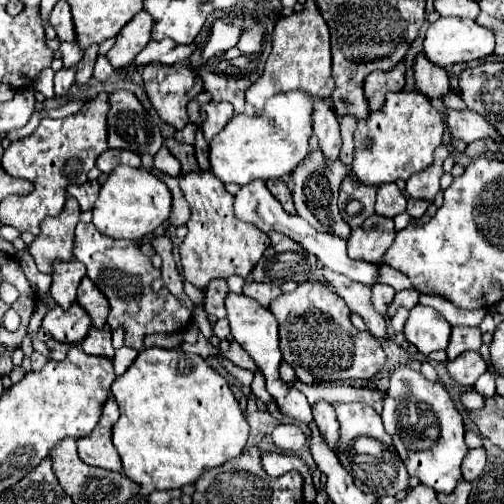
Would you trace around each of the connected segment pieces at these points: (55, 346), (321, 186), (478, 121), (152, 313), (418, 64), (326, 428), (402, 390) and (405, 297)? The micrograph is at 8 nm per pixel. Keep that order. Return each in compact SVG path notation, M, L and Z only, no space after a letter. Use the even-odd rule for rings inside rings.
M49 339L47 341L47 347L49 347L49 357L55 359L55 361L63 361L65 355L67 355L67 351L71 349L67 343L59 343L55 339Z
M317 147L315 151L309 151L307 157L295 167L295 173L291 173L291 181L293 181L291 193L293 193L293 201L299 217L309 221L321 233L331 233L331 235L349 239L351 227L343 223L337 207L337 193L345 175L347 175L347 167L343 165L343 161L341 159L327 161L321 149Z
M445 109L447 115L447 129L453 137L463 139L465 143L473 143L475 139L501 139L495 129L491 125L487 125L487 121L483 117L479 117L479 113L471 113L469 109L465 111L455 111L455 109Z
M79 223L77 231L75 231L73 255L75 255L77 261L81 261L87 267L87 277L107 295L109 305L111 305L107 323L111 325L111 329L117 329L119 325L125 327L125 345L127 347L133 347L135 351L143 351L145 349L143 347L143 337L145 335L151 335L151 333L179 333L179 331L185 331L189 327L191 311L185 305L181 305L165 287L161 287L159 291L153 289L151 283L157 277L161 277L161 271L153 267L153 263L147 255L143 255L139 241L111 239L111 237L105 237L103 233L99 233L93 223Z
M419 51L415 55L413 71L415 71L415 85L429 99L443 99L443 95L447 95L451 91L449 77L447 77L445 69L439 65L431 65L431 61L427 61L423 51Z
M317 401L313 405L313 415L315 415L315 421L317 421L325 441L329 443L329 447L335 449L337 441L339 441L339 423L337 423L333 405L327 401Z
M399 367L389 379L381 417L385 431L391 435L393 445L407 467L407 473L435 491L451 493L461 481L461 463L469 449L463 441L463 417L445 383L429 381L423 373L411 367Z
M407 289L407 291L397 291L395 297L393 297L393 303L389 305L389 311L387 315L393 317L397 313L399 307L405 307L405 309L411 309L417 305L417 299L419 299L419 293L415 289Z

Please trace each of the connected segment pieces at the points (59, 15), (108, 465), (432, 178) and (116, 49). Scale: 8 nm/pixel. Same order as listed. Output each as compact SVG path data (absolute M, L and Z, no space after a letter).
M57 1L57 5L53 7L53 11L49 15L49 25L55 29L55 33L61 41L75 43L75 29L73 29L71 9L69 9L67 1Z
M109 397L103 405L101 419L99 419L97 427L93 429L93 433L89 433L83 439L77 439L79 459L83 463L93 465L93 467L103 467L109 471L121 471L123 469L121 461L119 461L119 453L111 441L111 427L117 419L119 419L117 401L113 397Z
M445 145L435 149L435 159L433 165L427 167L425 171L417 173L415 177L407 179L407 195L413 199L423 199L423 201L433 201L433 197L437 195L439 187L439 179L443 175L443 161L447 159L449 151Z
M141 11L119 31L115 45L107 53L107 59L115 69L127 67L135 59L135 55L151 41L151 27L153 19L145 11Z

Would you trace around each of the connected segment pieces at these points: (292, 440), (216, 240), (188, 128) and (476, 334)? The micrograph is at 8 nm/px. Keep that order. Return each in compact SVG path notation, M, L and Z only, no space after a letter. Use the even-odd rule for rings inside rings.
M277 425L271 437L281 451L289 451L289 453L299 451L307 441L305 433L297 425Z
M187 173L179 177L181 191L191 207L191 219L187 221L189 233L179 247L183 277L197 289L205 289L213 279L227 279L239 275L247 279L251 269L263 257L269 237L255 225L241 223L233 213L233 195L211 173Z
M187 123L181 131L175 133L175 139L179 143L193 143L195 141L195 131L197 131L197 127L193 123Z
M453 327L451 341L447 347L447 359L459 357L467 349L479 349L481 347L481 329L479 327Z

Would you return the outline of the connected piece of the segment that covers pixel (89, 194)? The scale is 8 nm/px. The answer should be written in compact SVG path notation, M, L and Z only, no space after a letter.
M87 181L83 185L71 185L67 187L67 195L75 197L81 205L81 211L89 211L99 195L99 183L97 181Z

